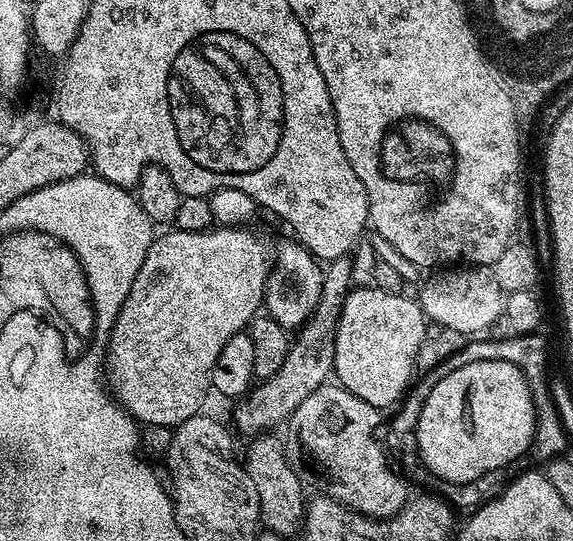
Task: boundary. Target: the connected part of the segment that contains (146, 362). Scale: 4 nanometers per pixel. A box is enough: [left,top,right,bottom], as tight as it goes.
[108,225,272,428]

